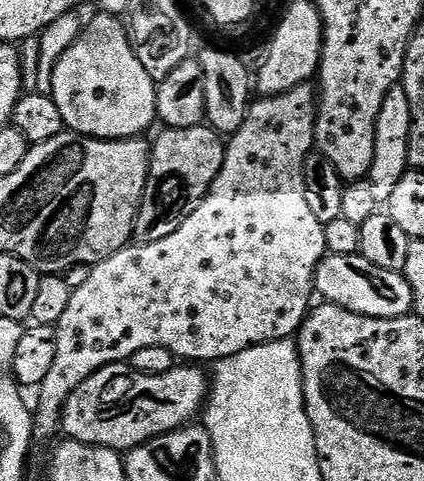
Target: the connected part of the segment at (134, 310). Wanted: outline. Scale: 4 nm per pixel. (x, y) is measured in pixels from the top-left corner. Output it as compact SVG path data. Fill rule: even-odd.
M306 84L303 86L296 86L286 92L286 94L274 94L272 96L261 96L256 99L249 107L249 115L243 120L241 127L228 139L225 147L225 159L223 160L223 168L219 172L219 176L211 184L209 195L204 198L202 202L195 208L195 212L191 212L187 216L187 220L183 220L183 224L179 224L179 228L175 228L175 232L171 232L171 236L163 236L163 240L155 240L154 242L137 242L122 248L119 252L115 252L110 258L105 258L99 263L96 263L90 269L86 282L82 284L77 290L73 291L71 296L71 304L67 304L67 312L63 312L63 320L59 320L56 324L57 331L57 347L55 348L55 364L51 364L51 372L47 372L47 380L43 380L43 384L36 391L37 406L35 405L35 425L33 428L34 439L41 440L41 438L49 438L53 434L53 429L56 431L61 425L61 416L65 413L65 405L71 396L71 392L75 392L75 388L79 388L79 384L83 384L83 380L87 380L95 372L99 372L104 366L111 365L112 362L125 362L134 354L139 352L139 348L167 348L179 360L188 360L193 364L216 364L222 358L233 358L239 352L243 352L252 346L262 346L264 342L280 342L282 340L289 340L300 331L301 324L305 320L305 315L311 309L311 303L315 298L315 279L317 277L317 265L321 259L326 257L327 251L325 249L325 223L320 222L315 216L315 212L311 212L310 205L307 204L307 192L305 191L305 160L309 157L311 151L315 146L315 131L317 128L317 103L318 99L315 97L315 90L312 85Z

